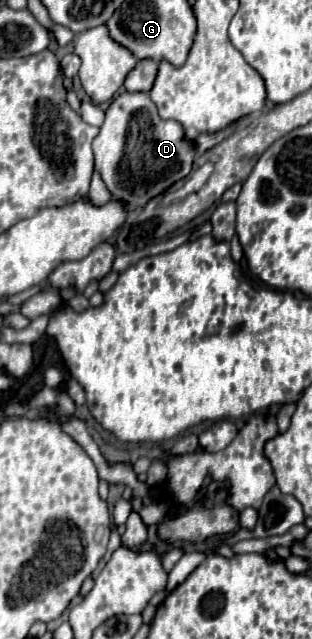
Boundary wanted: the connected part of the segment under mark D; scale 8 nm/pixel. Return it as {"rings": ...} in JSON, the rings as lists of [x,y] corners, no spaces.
{"rings":[[[146,92],[138,94],[120,94],[114,98],[110,108],[106,110],[106,120],[100,128],[100,134],[94,140],[94,156],[96,156],[96,170],[100,172],[106,188],[110,190],[110,196],[124,204],[128,212],[144,208],[152,198],[164,194],[172,184],[186,178],[192,170],[194,158],[196,158],[196,144],[190,140],[184,132],[184,128],[174,120],[162,120],[158,116],[156,104],[150,100]]]}

